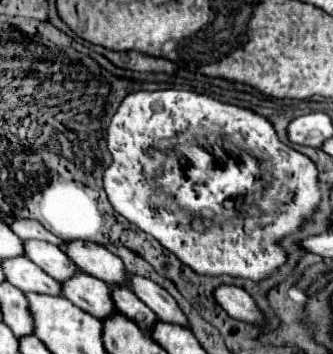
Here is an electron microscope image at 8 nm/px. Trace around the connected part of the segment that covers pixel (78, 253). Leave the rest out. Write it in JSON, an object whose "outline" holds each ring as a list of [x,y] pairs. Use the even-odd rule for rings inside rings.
{"outline":[[[69,241],[65,253],[83,273],[89,273],[109,285],[123,285],[127,279],[123,261],[103,245],[91,241]]]}

